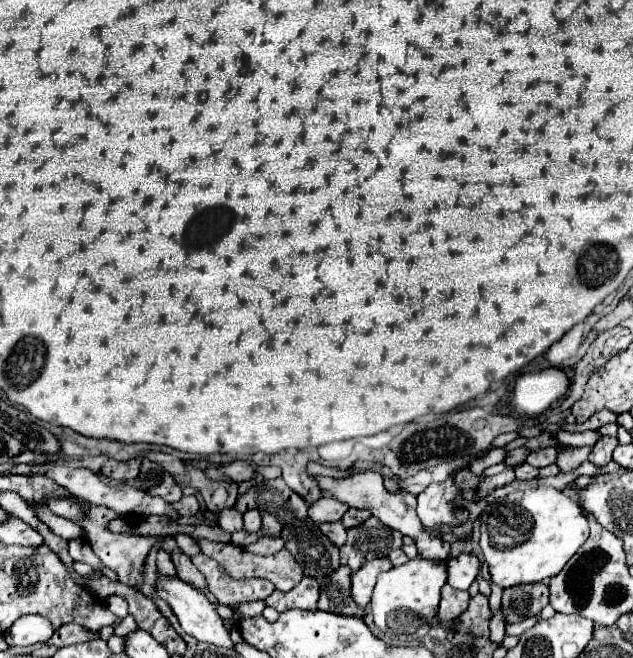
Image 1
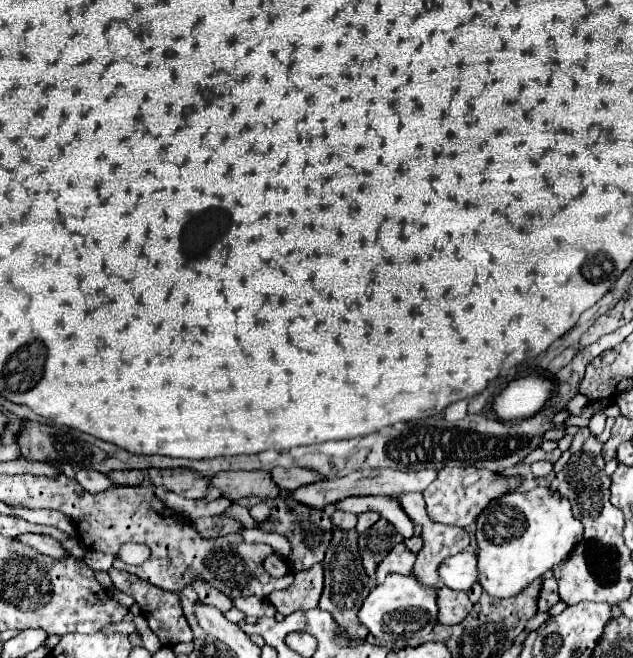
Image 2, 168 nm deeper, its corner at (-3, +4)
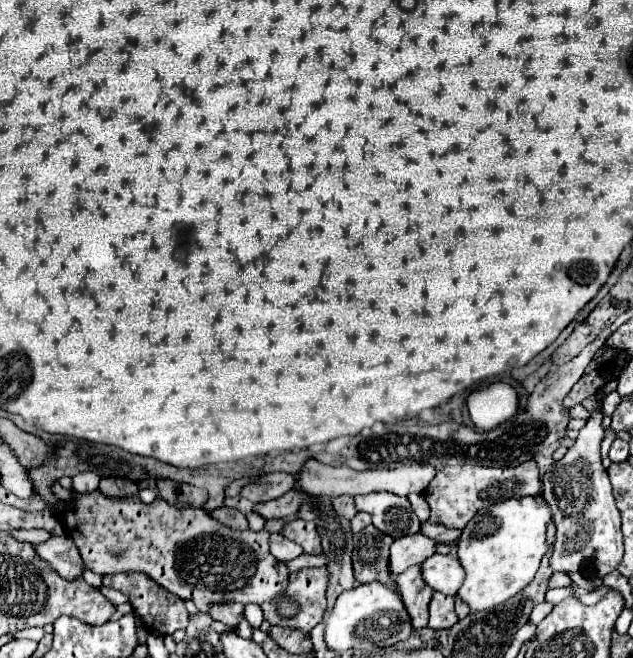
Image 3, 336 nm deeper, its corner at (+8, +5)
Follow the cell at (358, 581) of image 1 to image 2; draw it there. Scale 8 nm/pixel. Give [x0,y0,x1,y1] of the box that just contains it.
[374,543,416,583]

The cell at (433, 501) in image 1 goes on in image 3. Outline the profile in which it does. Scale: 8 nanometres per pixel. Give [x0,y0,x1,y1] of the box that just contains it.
[425,460,541,528]

